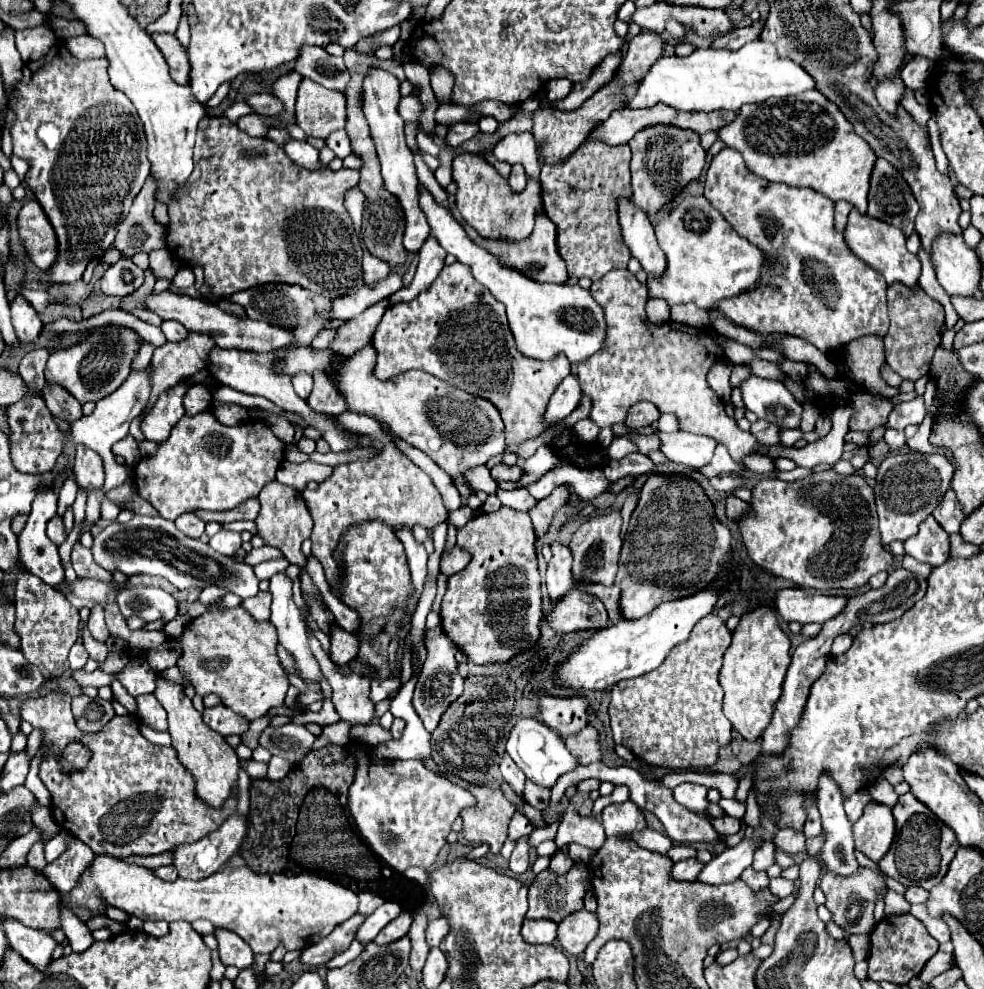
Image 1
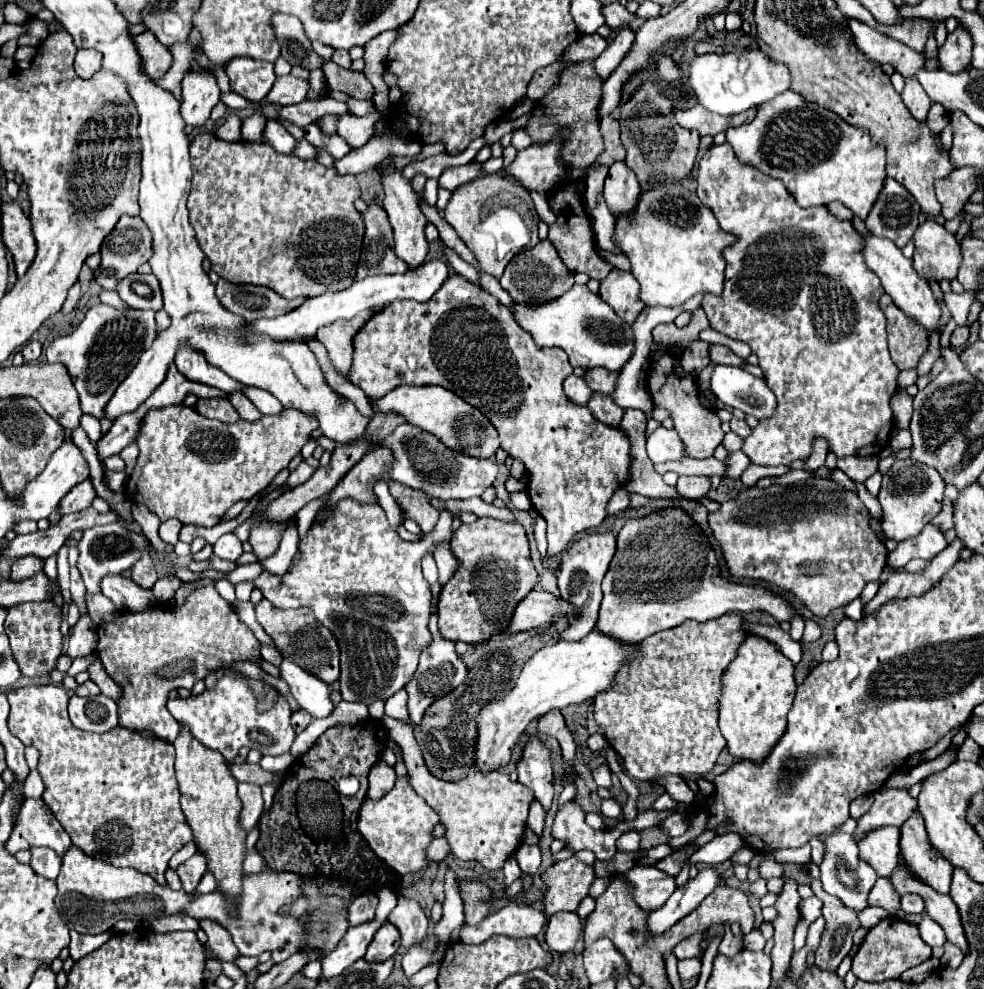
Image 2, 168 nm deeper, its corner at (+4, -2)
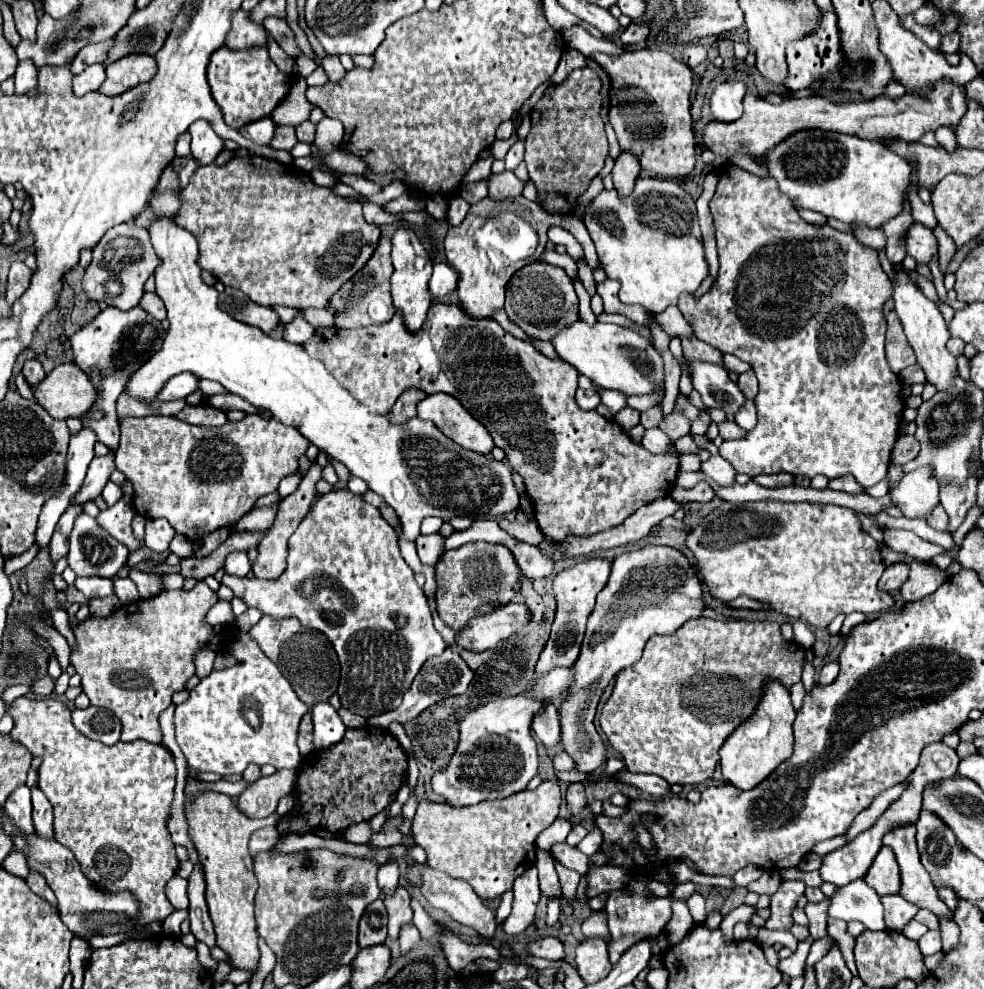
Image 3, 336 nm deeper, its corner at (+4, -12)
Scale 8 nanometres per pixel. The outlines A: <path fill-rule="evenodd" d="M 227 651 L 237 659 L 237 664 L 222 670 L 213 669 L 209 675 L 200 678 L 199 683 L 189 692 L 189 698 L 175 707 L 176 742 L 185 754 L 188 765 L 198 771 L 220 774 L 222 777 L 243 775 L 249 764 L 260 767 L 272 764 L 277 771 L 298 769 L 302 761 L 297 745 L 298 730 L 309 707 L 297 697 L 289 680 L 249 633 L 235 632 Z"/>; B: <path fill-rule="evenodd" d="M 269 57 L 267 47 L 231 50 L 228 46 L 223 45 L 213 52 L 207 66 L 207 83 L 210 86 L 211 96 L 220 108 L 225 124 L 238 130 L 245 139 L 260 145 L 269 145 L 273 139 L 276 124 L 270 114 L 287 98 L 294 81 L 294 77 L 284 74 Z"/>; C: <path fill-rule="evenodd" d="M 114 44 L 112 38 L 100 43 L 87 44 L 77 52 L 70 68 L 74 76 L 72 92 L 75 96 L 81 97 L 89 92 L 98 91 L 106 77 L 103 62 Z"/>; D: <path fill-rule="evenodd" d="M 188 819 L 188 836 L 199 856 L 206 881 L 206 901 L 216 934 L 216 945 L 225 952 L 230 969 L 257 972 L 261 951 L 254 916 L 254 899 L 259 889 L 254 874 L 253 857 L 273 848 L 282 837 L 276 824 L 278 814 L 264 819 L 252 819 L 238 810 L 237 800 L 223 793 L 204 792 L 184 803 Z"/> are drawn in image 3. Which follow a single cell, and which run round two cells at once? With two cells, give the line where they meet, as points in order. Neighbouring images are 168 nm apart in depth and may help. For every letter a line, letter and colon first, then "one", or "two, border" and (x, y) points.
A: one
B: two, border (269, 115), (266, 114), (253, 121), (249, 121), (237, 129)
C: two, border (102, 63), (95, 62), (87, 65), (74, 77)
D: two, border (275, 825), (269, 824), (258, 828), (249, 837), (247, 847), (252, 857)

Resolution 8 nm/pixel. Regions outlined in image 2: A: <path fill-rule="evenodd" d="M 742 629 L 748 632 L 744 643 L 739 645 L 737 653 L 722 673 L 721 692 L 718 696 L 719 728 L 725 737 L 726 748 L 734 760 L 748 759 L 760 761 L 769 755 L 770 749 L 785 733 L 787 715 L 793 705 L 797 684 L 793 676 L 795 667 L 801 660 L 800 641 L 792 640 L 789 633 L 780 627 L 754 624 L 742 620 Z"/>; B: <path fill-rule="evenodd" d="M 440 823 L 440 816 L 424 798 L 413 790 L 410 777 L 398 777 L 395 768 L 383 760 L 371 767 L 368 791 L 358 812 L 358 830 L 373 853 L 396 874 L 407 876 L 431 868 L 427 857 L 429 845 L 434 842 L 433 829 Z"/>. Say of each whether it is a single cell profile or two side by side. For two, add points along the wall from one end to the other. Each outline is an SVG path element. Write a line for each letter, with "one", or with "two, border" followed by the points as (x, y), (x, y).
A: two, border (748, 634), (756, 633), (773, 641), (794, 665)
B: two, border (398, 777), (392, 787), (381, 797), (377, 799), (366, 797)

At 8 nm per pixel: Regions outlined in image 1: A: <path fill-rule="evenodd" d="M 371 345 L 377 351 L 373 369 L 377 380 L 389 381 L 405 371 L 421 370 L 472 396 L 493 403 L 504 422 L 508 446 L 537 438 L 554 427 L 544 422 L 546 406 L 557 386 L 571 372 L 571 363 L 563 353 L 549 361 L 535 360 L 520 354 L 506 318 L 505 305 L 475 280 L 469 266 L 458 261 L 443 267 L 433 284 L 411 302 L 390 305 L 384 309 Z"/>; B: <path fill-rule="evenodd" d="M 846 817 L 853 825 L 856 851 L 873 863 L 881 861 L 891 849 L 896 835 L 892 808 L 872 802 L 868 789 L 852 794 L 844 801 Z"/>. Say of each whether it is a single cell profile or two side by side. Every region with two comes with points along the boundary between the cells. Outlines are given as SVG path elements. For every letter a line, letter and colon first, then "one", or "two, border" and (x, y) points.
A: one
B: two, border (871, 802), (862, 812), (853, 822)

